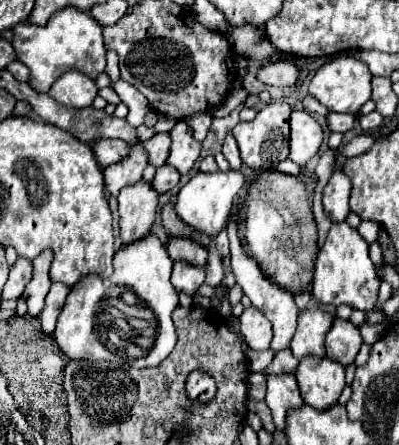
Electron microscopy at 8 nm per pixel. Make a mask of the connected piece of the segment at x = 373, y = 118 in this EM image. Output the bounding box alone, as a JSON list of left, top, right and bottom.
[361,111,383,131]

